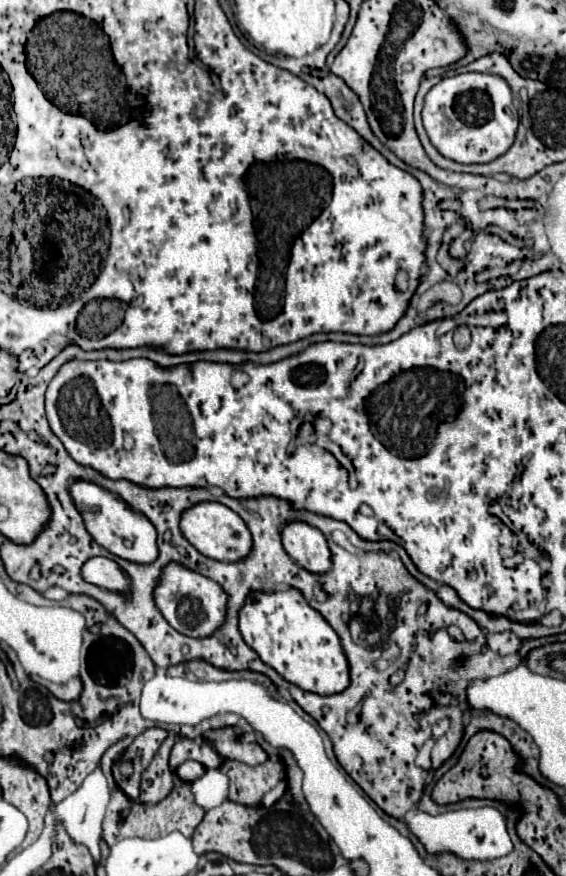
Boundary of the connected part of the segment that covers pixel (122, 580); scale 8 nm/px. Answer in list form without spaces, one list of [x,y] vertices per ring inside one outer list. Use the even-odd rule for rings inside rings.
[[[94,556],[92,560],[86,560],[82,566],[82,578],[104,590],[114,590],[124,594],[128,592],[130,586],[130,576],[112,558],[104,556]]]

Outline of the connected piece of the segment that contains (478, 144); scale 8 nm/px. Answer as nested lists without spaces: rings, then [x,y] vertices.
[[[466,72],[440,80],[424,100],[422,122],[434,148],[460,164],[484,164],[502,156],[514,142],[518,108],[504,78]]]

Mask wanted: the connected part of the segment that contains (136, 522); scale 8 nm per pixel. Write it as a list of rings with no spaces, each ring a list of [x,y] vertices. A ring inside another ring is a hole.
[[[74,480],[68,488],[78,512],[82,514],[84,526],[88,530],[88,534],[100,544],[104,546],[108,552],[136,562],[136,564],[150,564],[156,560],[158,556],[158,546],[156,546],[156,528],[152,526],[152,522],[136,512],[134,508],[130,508],[122,498],[118,498],[116,494],[112,494],[110,490],[88,482],[88,480]],[[124,538],[128,538],[132,544],[124,546]]]

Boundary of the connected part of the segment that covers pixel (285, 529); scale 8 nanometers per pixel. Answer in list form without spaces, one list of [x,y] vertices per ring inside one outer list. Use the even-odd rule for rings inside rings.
[[[288,522],[280,530],[284,550],[308,572],[328,572],[332,566],[324,534],[304,522]]]

